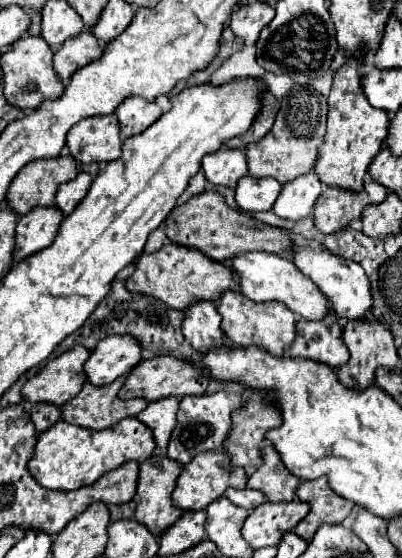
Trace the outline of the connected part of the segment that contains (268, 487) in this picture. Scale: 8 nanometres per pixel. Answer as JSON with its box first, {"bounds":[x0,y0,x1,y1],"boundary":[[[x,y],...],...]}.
{"bounds":[248,441,300,503],"boundary":[[[268,441],[262,443],[262,457],[264,457],[264,463],[250,475],[248,487],[262,491],[266,499],[272,503],[294,501],[300,479],[288,473],[288,469],[284,467],[278,453],[272,449]]]}

